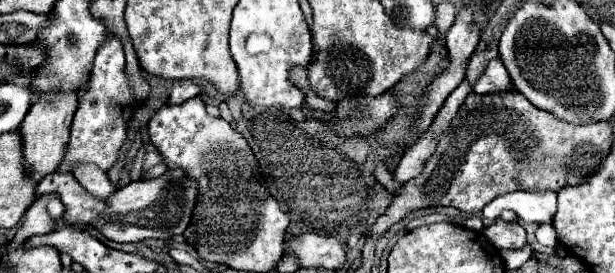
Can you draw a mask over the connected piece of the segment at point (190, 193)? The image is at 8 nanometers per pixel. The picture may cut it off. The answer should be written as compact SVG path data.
M174 168L174 170L166 170L158 178L130 182L128 186L120 188L112 198L98 200L98 198L90 196L72 174L52 172L38 184L36 196L40 198L40 196L52 194L52 192L56 192L60 196L60 200L66 208L62 218L68 224L92 226L92 228L100 230L108 240L114 240L114 242L140 242L140 240L148 240L148 238L168 240L176 234L182 234L192 220L198 184L194 178L188 178L182 172L182 168Z

